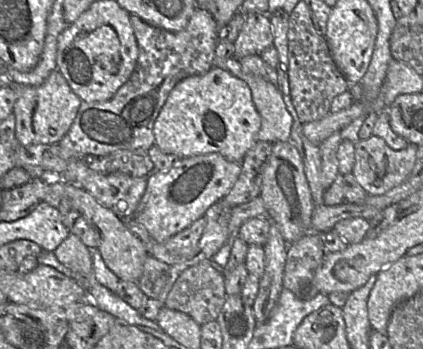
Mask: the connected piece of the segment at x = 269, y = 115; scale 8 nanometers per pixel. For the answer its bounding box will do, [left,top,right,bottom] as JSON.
[217,57,293,145]

